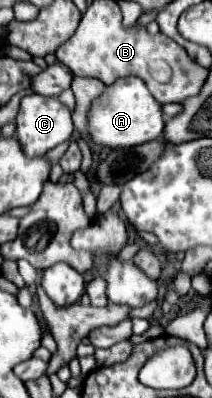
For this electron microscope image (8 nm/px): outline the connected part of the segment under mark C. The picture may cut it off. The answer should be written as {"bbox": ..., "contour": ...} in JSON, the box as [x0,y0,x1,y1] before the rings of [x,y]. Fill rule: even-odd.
{"bbox":[16,93,74,157],"contour":[[[36,93],[22,97],[20,111],[18,111],[18,117],[16,117],[16,135],[18,135],[18,139],[24,147],[24,153],[28,157],[30,155],[38,157],[38,155],[48,153],[56,145],[70,139],[72,131],[74,131],[74,125],[72,125],[70,109],[64,103],[60,103],[56,97],[40,97]]]}

